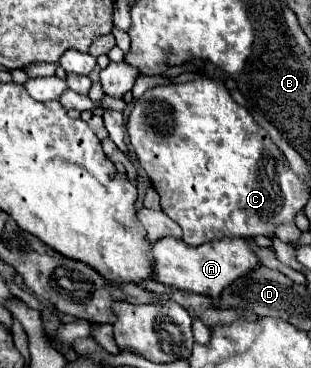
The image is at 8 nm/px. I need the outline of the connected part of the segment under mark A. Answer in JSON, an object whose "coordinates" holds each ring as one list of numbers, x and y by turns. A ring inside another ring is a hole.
{"coordinates":[[165,237,153,243,153,255,155,277,159,283,207,297,219,297,221,291,229,287,237,277,243,277,259,267,259,259,245,239,221,239,209,241,199,247,189,247,179,239]]}

